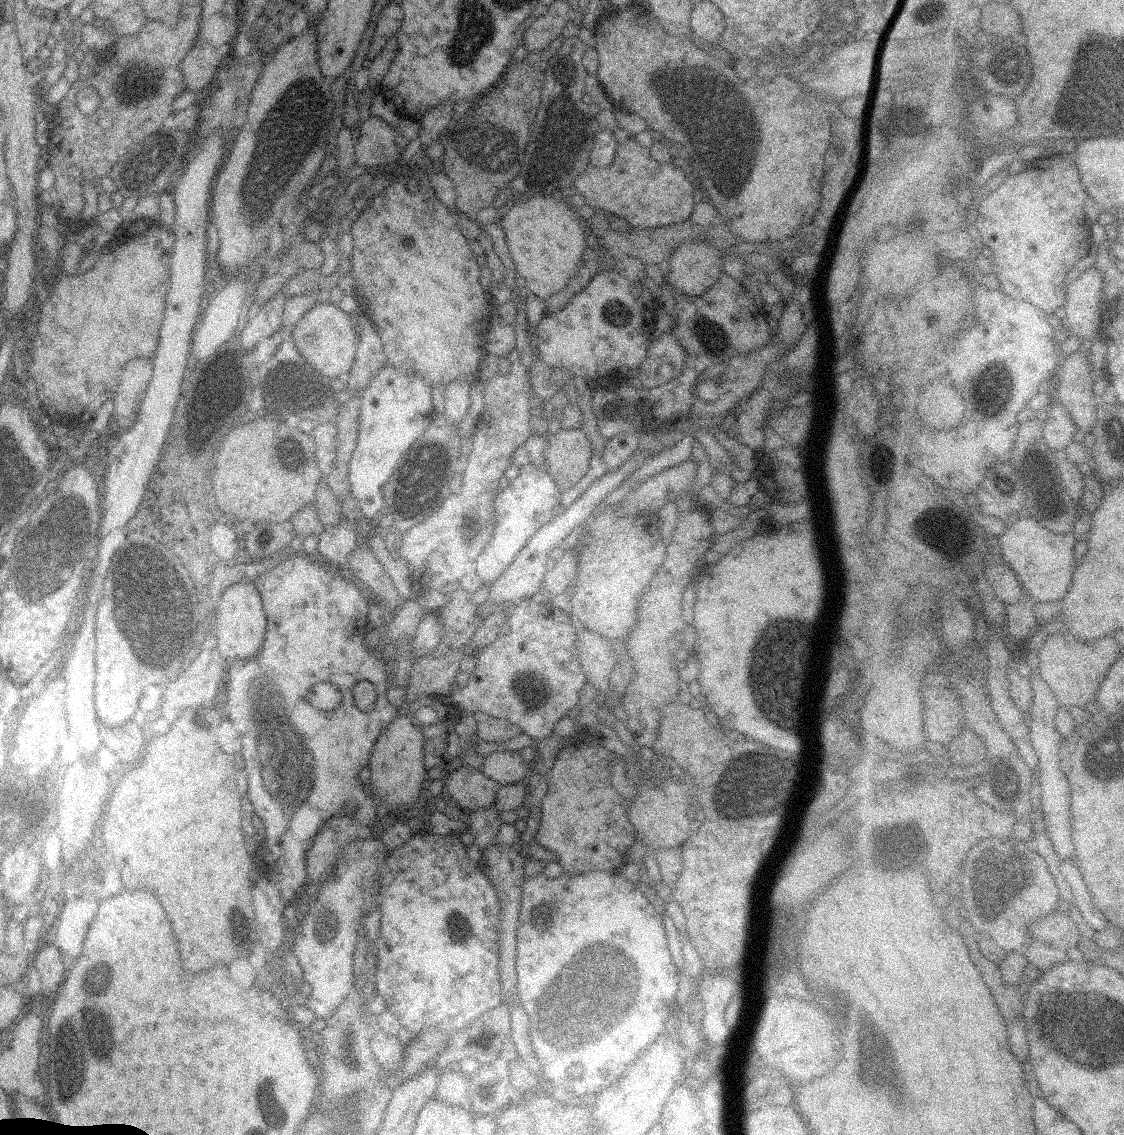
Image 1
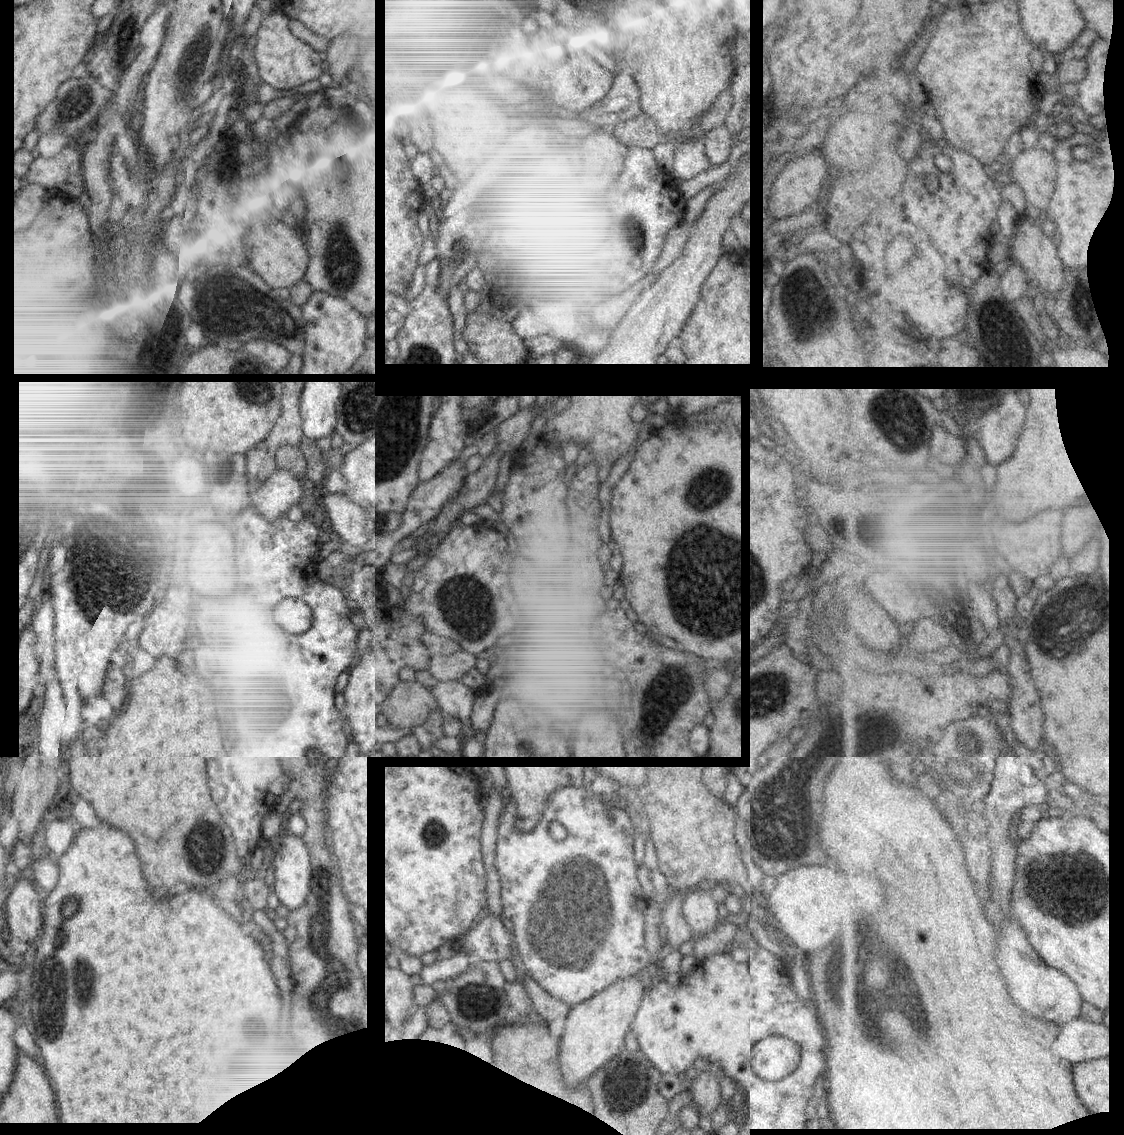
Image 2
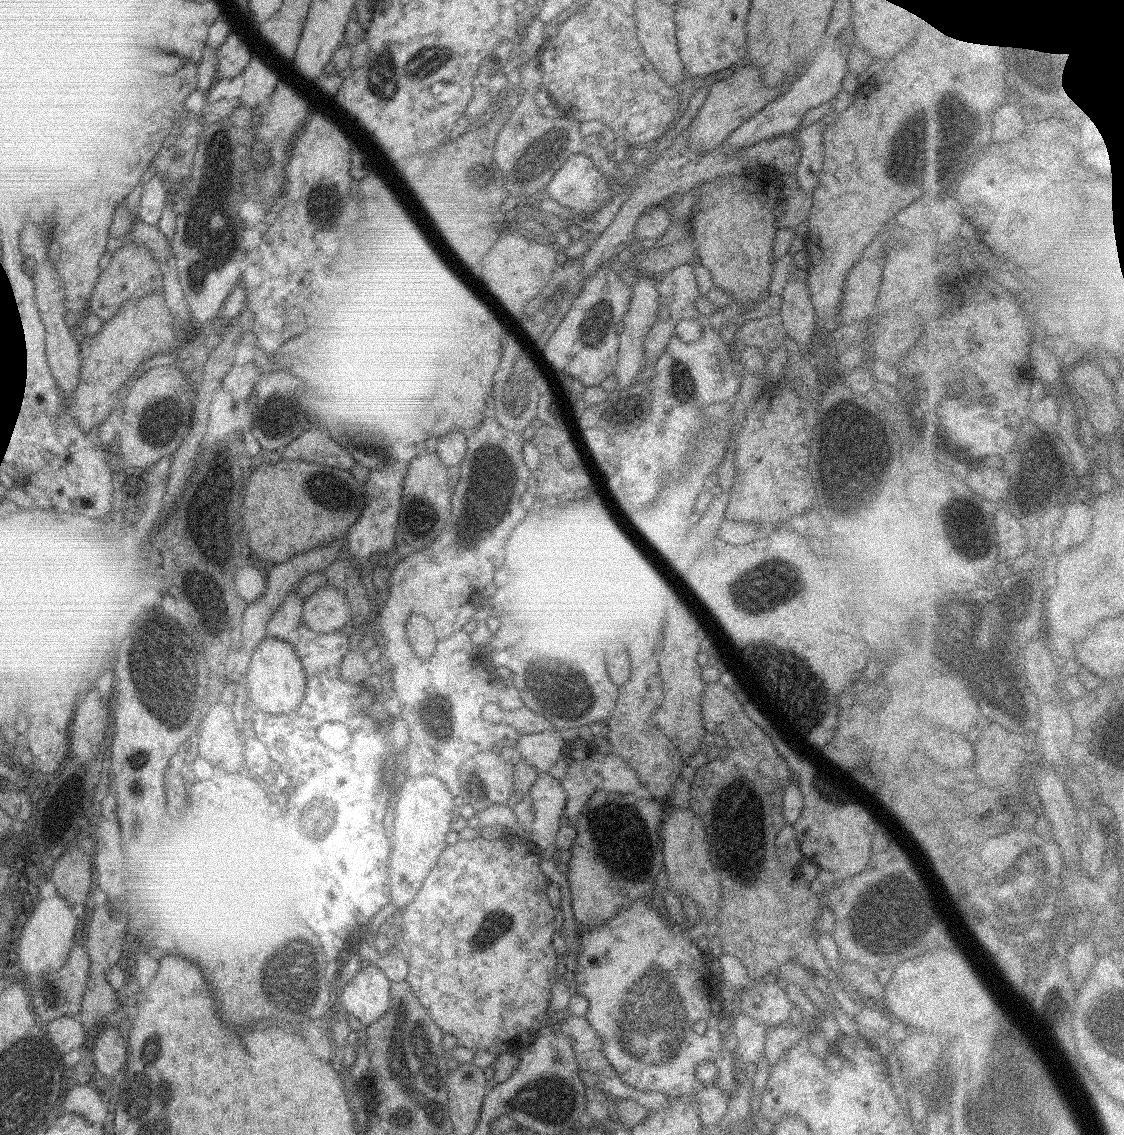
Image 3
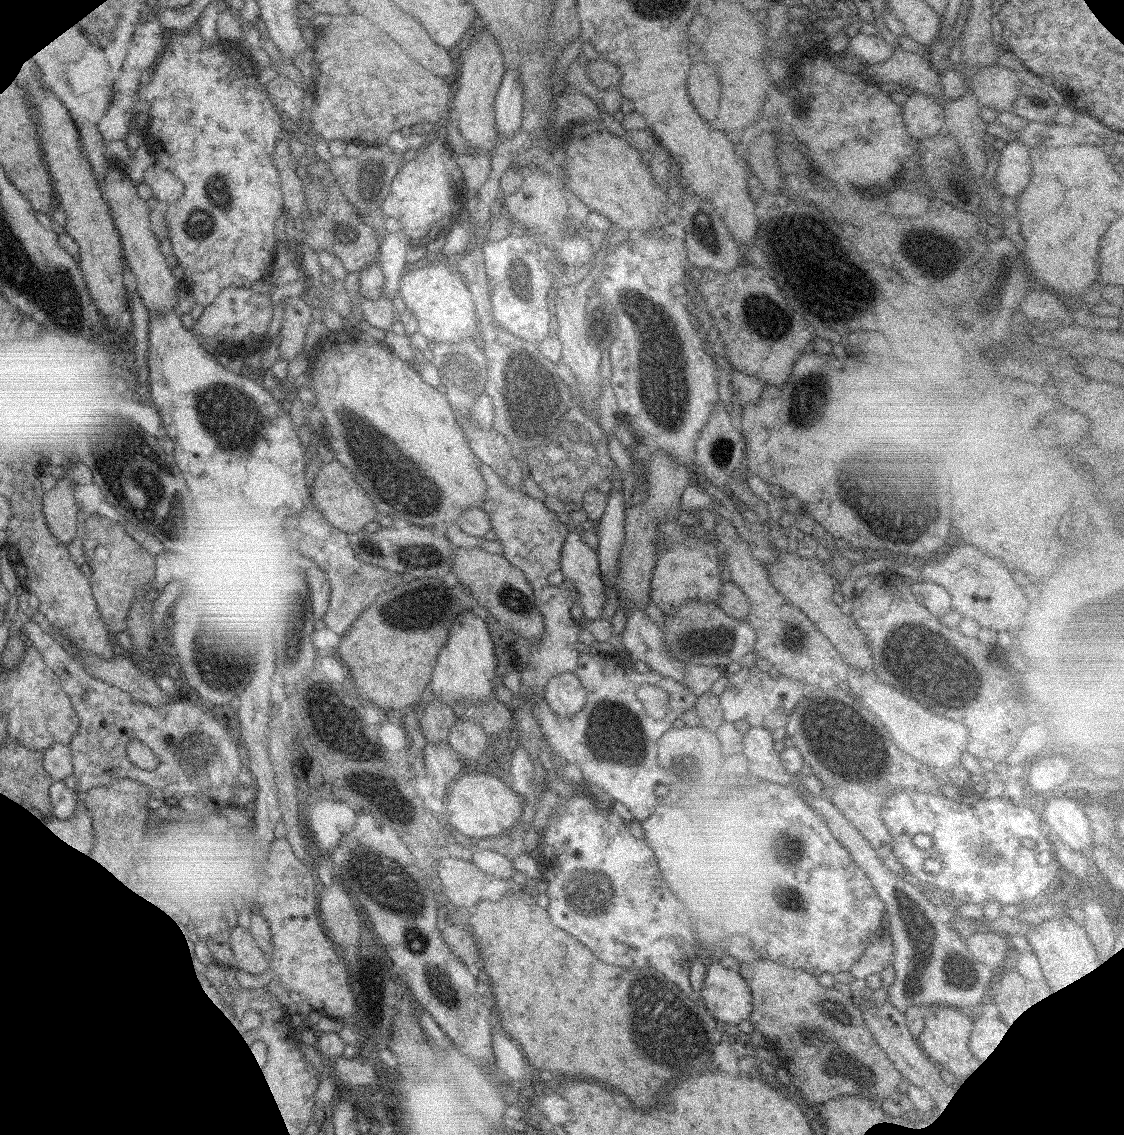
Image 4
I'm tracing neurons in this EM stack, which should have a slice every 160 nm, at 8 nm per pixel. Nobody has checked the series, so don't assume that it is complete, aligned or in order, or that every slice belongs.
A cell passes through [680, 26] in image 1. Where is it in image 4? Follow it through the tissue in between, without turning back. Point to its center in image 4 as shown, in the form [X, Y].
[408, 32]

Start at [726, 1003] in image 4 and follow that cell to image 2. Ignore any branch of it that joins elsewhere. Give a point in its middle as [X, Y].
[291, 859]

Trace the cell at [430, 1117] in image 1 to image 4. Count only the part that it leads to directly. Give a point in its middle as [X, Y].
[947, 1032]

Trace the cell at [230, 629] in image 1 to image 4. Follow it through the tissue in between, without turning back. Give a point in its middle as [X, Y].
[480, 804]

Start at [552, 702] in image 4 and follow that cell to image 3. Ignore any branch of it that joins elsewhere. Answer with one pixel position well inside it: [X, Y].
[422, 637]

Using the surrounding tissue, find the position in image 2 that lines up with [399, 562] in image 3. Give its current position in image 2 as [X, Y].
[337, 467]

